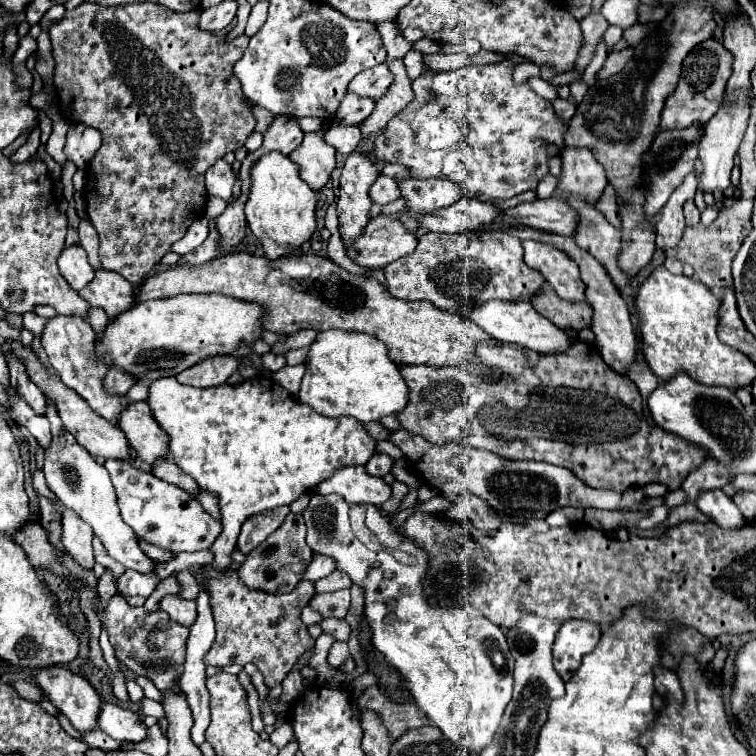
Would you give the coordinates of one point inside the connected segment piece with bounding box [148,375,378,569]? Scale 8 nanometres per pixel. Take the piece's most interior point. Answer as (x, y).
(257, 447)

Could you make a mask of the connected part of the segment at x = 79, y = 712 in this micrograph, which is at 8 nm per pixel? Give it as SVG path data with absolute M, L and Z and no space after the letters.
M48 667L38 671L36 685L68 717L74 729L88 733L98 727L102 699L82 675L66 667Z

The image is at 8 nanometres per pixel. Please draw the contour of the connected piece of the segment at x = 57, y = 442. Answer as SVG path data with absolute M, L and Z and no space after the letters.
M48 401L46 417L52 423L52 445L46 449L46 459L44 459L44 475L50 491L94 529L94 535L102 539L110 557L120 561L126 569L150 573L154 569L154 561L150 561L142 553L142 549L138 547L136 533L132 533L132 529L124 525L108 471L100 463L96 463L94 457L84 447L80 447L70 433L64 433L60 417L56 417L56 409L50 401Z

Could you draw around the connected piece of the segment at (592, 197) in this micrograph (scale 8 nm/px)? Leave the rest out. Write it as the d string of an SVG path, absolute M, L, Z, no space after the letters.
M590 149L562 151L562 177L558 179L556 195L578 195L582 201L596 205L608 185L604 167L592 157Z

